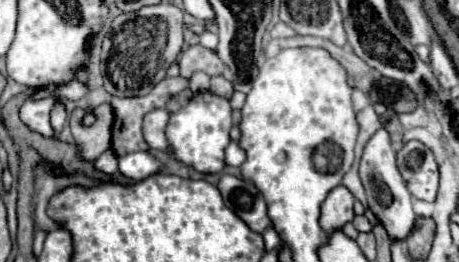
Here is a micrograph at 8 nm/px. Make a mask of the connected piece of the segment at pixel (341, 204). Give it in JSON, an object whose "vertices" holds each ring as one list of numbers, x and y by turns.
{"vertices":[[342,185,328,193,326,201,322,203,322,215,320,215,320,227,324,229,326,235,340,231,346,223,354,219,352,203,354,203,352,193]]}

